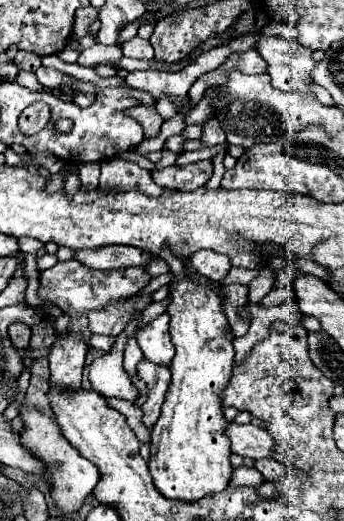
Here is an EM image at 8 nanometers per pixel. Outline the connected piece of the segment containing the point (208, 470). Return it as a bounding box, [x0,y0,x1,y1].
[149,276,235,502]

